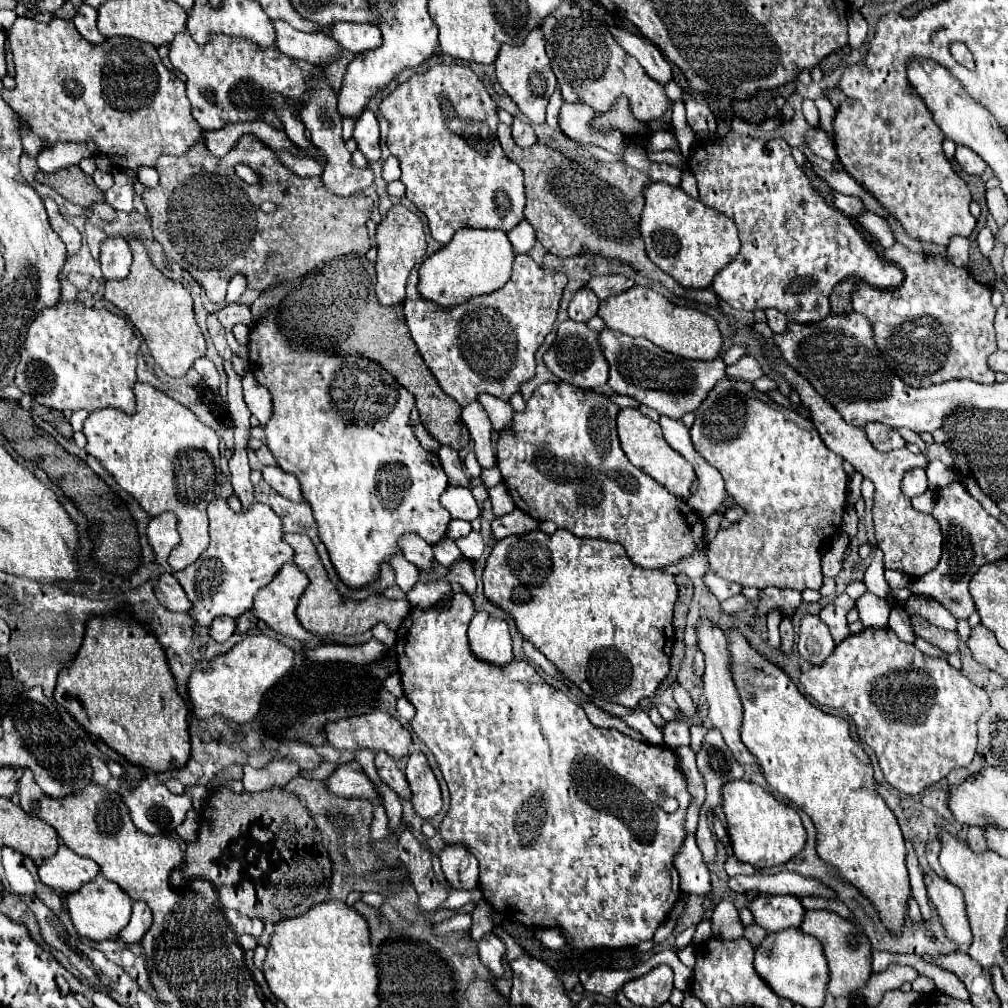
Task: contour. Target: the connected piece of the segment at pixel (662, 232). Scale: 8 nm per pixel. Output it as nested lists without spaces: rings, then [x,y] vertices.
[[[649,182],[643,196],[645,206],[639,228],[649,258],[683,288],[711,288],[715,274],[739,254],[735,222],[669,184]]]

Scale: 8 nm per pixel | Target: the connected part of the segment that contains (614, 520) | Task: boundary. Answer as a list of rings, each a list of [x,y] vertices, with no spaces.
[[[569,382],[541,384],[529,398],[525,412],[513,414],[513,434],[499,434],[499,470],[503,470],[503,482],[515,506],[531,518],[539,522],[553,520],[559,528],[565,528],[575,536],[619,542],[633,564],[641,568],[663,568],[703,546],[703,522],[691,508],[687,508],[685,500],[669,496],[665,488],[627,460],[617,438],[617,412],[619,406],[611,402],[607,394],[577,388]]]

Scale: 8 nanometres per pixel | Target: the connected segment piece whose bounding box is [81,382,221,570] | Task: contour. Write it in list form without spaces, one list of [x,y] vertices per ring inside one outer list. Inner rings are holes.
[[[137,382],[135,396],[135,416],[127,416],[115,408],[89,414],[81,430],[87,438],[85,452],[95,456],[149,516],[163,512],[177,516],[181,542],[171,550],[169,566],[183,570],[209,546],[205,508],[215,498],[219,486],[219,436],[199,422],[187,406],[149,384]]]

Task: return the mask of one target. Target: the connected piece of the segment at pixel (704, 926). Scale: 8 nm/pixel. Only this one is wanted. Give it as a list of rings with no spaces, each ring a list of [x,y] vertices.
[[[701,920],[697,924],[697,930],[695,930],[695,942],[701,944],[701,942],[705,942],[709,938],[711,938],[711,922],[709,920]]]

